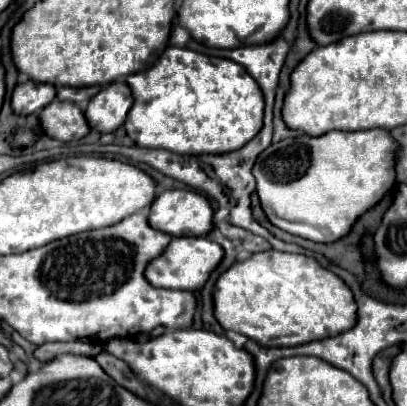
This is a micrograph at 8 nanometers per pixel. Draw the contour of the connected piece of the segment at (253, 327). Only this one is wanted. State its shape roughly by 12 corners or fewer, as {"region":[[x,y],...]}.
{"region":[[255,253],[219,277],[223,329],[267,347],[335,337],[357,317],[313,257]]}

